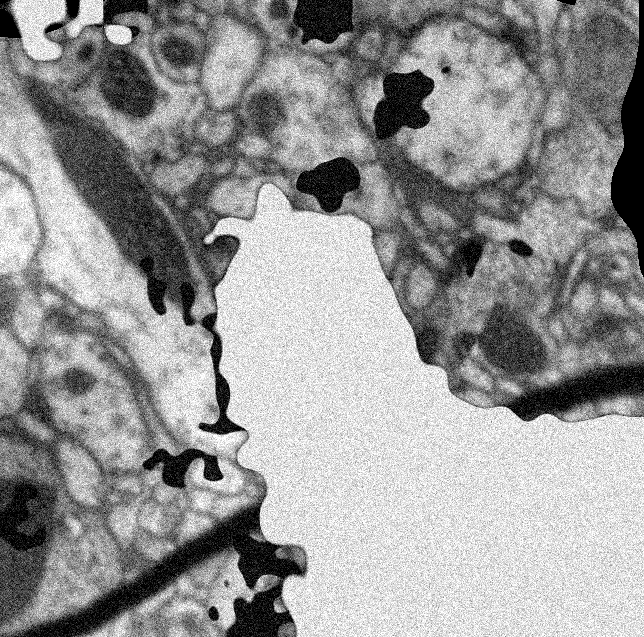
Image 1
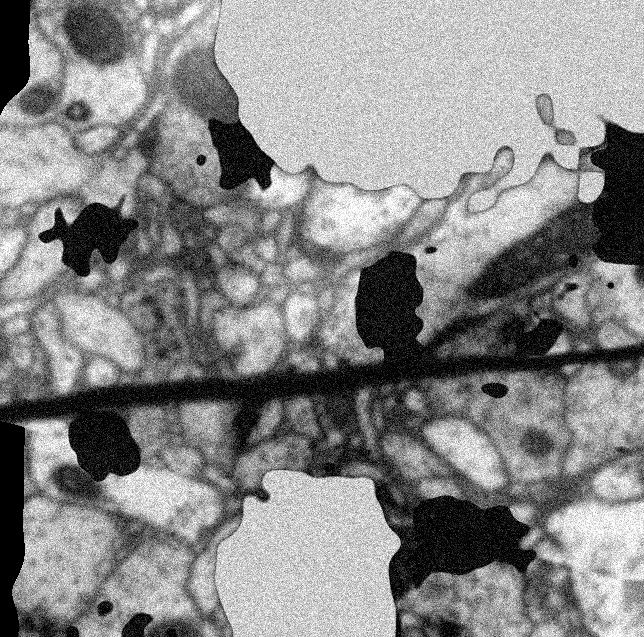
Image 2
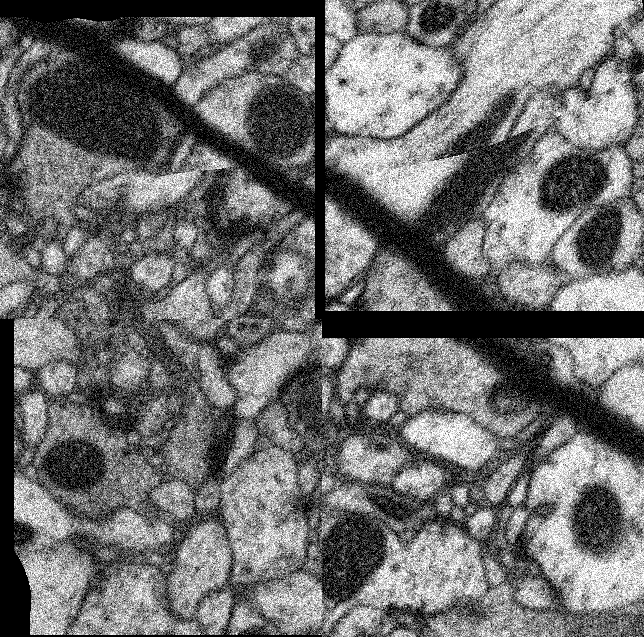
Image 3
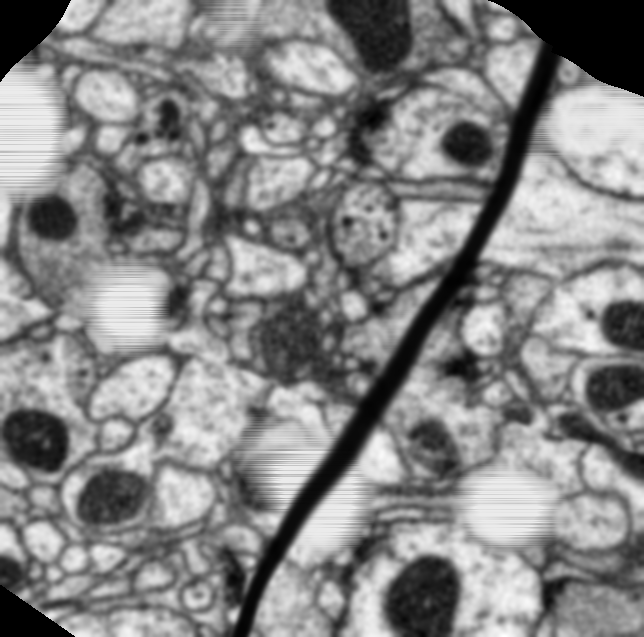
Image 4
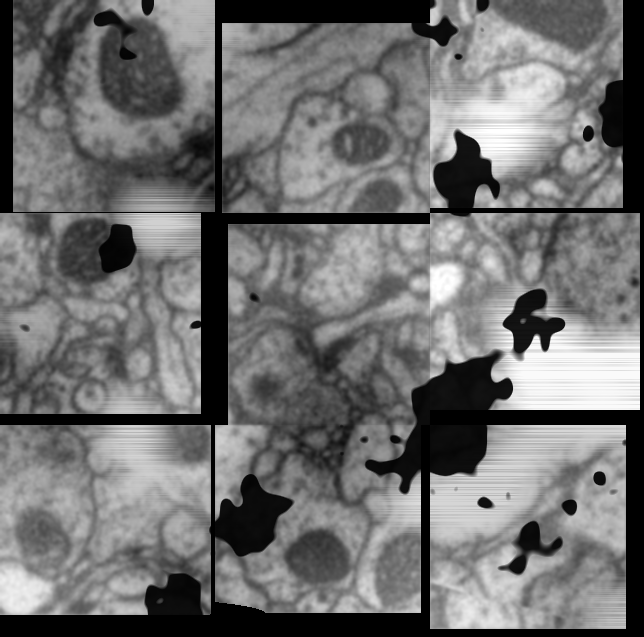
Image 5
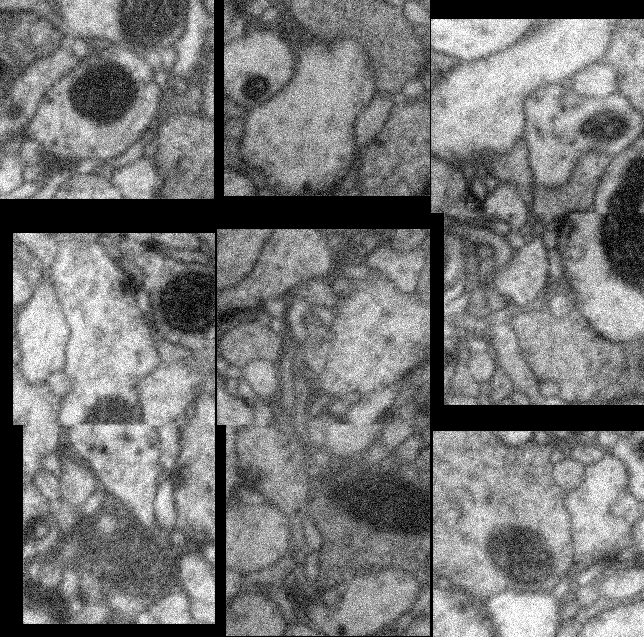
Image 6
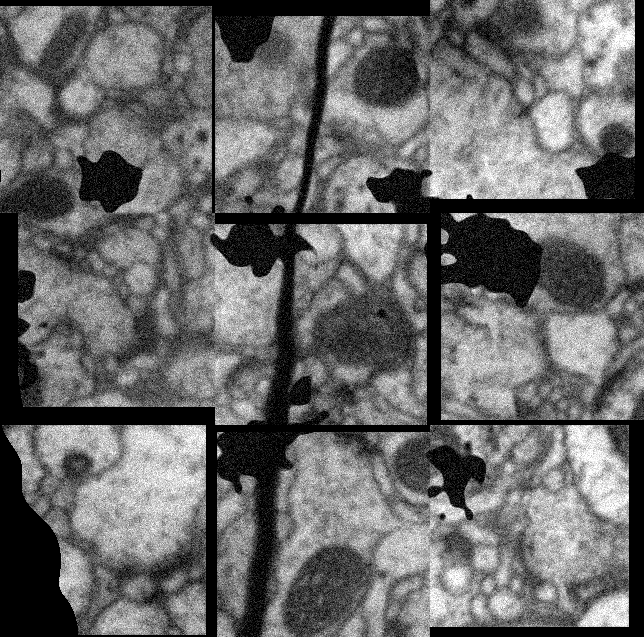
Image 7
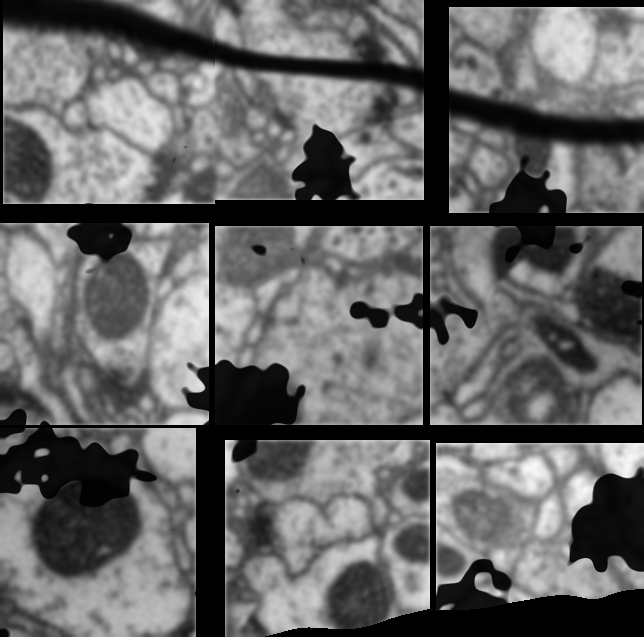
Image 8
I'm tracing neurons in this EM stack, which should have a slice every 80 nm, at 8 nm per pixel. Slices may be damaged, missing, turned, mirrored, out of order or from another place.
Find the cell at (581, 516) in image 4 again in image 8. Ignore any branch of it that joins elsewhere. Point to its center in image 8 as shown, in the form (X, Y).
(266, 576)

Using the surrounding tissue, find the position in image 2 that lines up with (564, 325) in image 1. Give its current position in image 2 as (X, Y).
(406, 632)

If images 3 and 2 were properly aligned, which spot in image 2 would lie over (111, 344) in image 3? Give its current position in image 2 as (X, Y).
(164, 349)

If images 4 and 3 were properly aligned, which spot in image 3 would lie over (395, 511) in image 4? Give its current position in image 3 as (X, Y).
(522, 471)

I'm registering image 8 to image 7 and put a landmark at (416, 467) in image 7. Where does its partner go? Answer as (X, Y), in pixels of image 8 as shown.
(113, 272)

